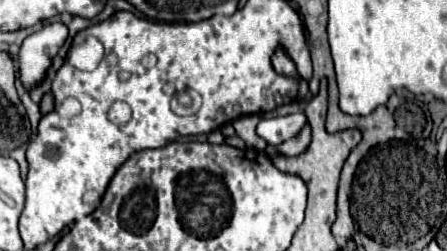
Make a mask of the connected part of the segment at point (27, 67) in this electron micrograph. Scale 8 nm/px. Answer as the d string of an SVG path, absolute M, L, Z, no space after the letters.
M52 22L22 42L18 52L18 68L24 86L34 88L42 80L46 68L52 64L52 58L66 42L66 38L68 28L62 22Z

